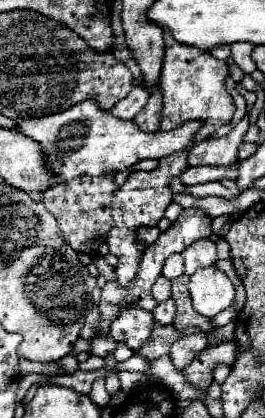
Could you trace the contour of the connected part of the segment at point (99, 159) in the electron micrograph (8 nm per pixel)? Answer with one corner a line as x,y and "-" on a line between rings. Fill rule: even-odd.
94,99
82,101
64,113
38,117
38,119
20,119
18,131
38,141
46,153
52,171
62,179
74,179
78,175
104,175
118,173
142,159
162,159
170,153
184,151
192,145
194,135
200,131
200,121
186,121
172,131
154,131
144,133
134,121
122,121
96,105

